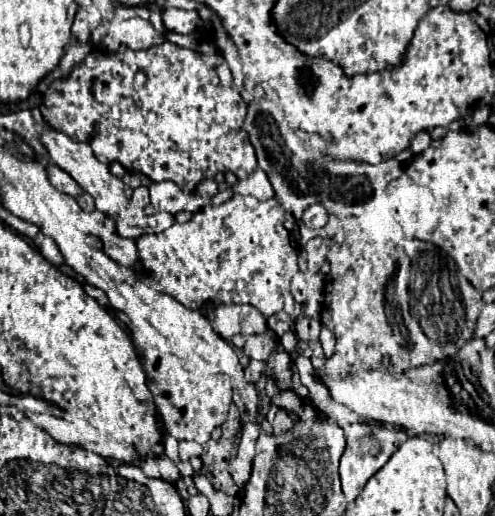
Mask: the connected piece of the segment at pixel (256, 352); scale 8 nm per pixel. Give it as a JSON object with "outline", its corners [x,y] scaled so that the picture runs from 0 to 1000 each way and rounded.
{"outline":[[[509,647],[497,655],[497,667],[489,674],[489,682],[501,690],[501,694],[513,694],[513,698],[537,698],[549,682],[549,671],[541,663],[537,651],[521,651],[521,647]]]}

